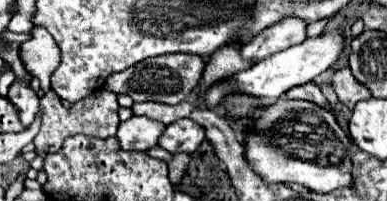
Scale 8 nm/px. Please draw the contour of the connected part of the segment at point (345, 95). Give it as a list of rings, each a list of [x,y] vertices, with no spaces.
[[[339,68],[339,70],[333,74],[333,90],[337,92],[341,104],[345,104],[345,106],[351,108],[351,110],[355,108],[355,104],[357,104],[359,100],[371,98],[371,96],[369,96],[369,90],[367,90],[361,82],[357,82],[357,80],[353,78],[353,74],[349,72],[349,68]]]

